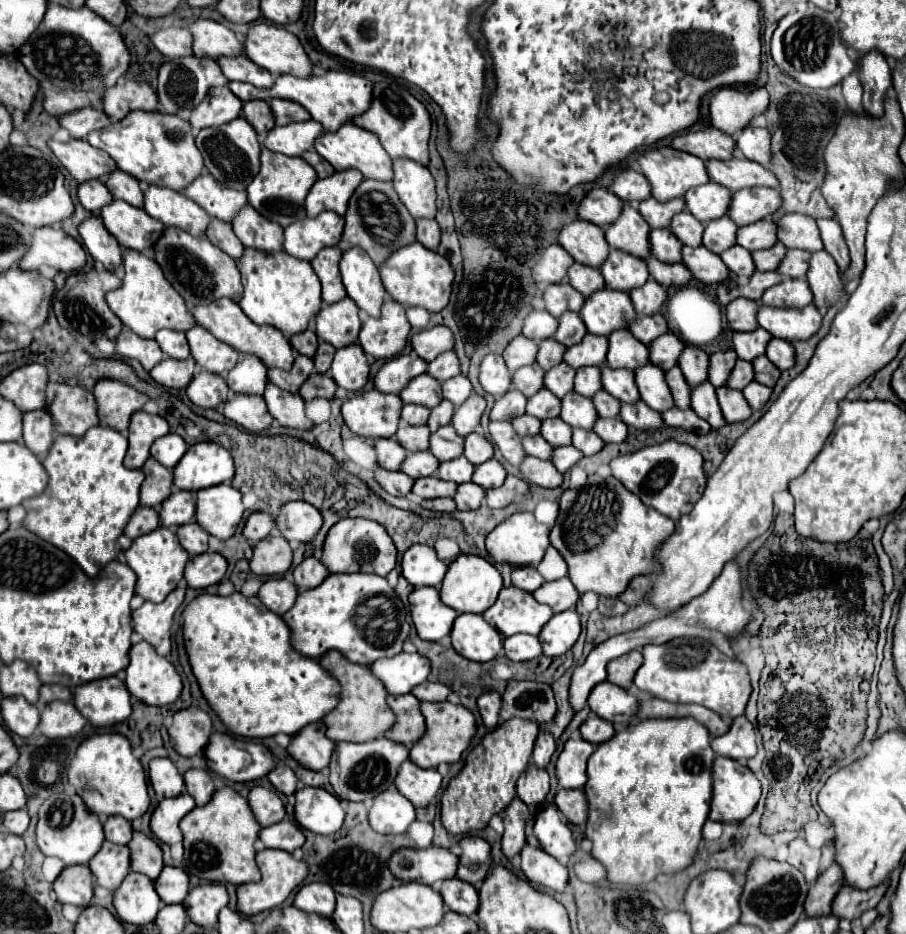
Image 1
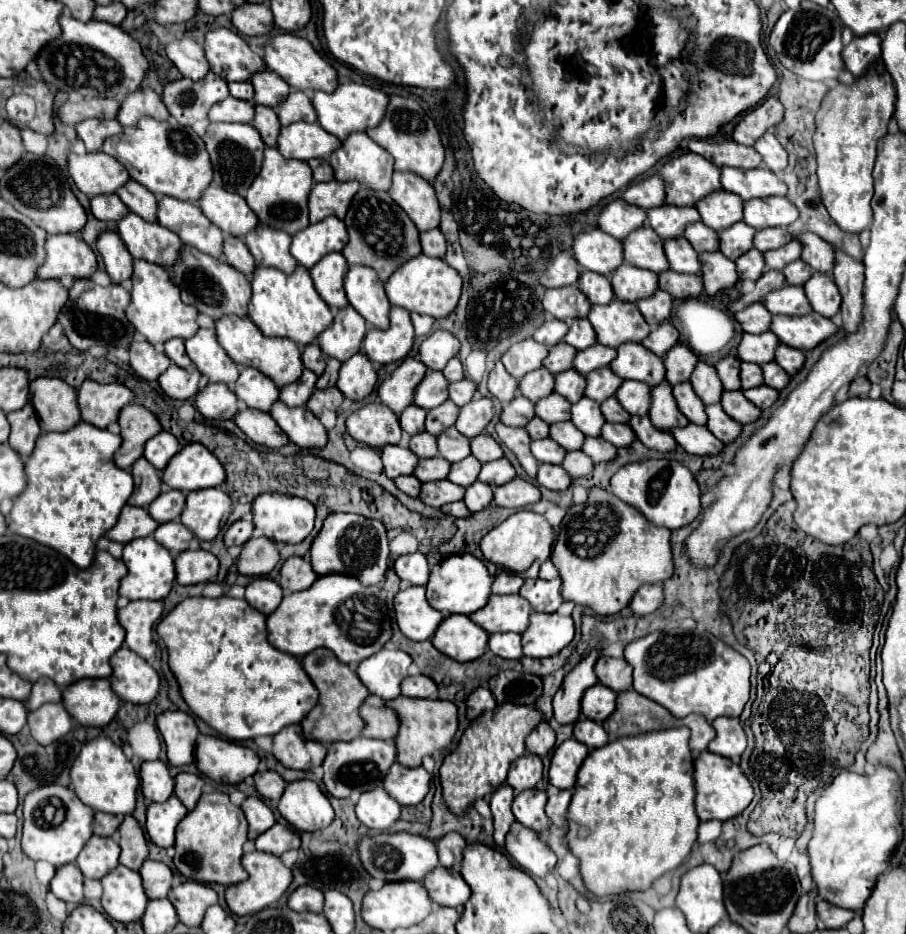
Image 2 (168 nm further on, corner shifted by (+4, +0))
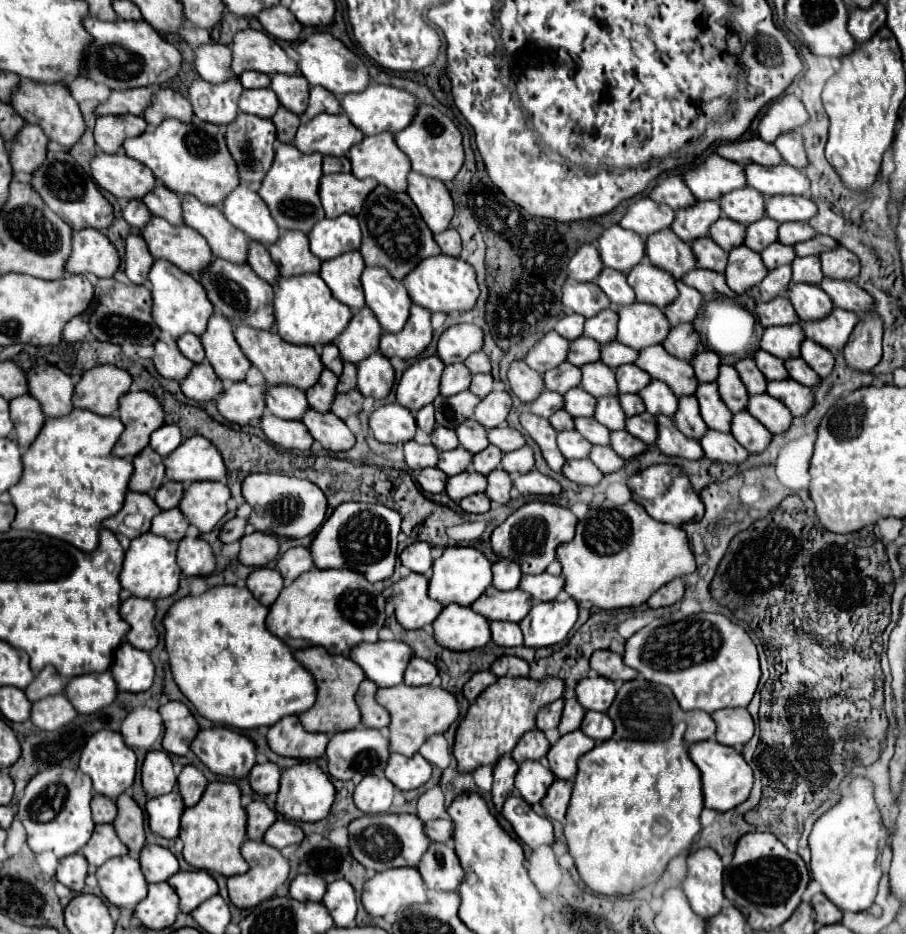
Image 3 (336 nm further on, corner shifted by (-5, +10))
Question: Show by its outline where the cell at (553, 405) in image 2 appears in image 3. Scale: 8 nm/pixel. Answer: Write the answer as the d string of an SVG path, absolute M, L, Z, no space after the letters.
M573 388L565 394L565 410L577 418L577 416L593 416L597 400L585 392L583 388Z

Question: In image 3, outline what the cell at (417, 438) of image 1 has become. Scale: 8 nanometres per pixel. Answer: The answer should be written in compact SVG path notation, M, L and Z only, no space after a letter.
M437 426L437 428L433 430L431 442L433 442L433 446L439 448L441 452L443 452L443 450L453 450L453 448L459 446L459 440L457 440L455 430L449 430L449 428L443 428L443 426Z

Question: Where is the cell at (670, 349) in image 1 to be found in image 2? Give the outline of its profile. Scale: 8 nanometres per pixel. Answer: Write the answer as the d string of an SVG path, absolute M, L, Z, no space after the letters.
M674 344L666 356L664 356L664 366L666 366L666 380L674 386L676 382L684 382L690 378L694 364L698 362L696 354L682 346L682 344Z

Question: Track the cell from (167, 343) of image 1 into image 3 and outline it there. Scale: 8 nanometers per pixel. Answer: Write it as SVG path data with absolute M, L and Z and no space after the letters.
M183 334L179 340L179 350L195 364L201 364L205 360L205 352L203 352L203 346L201 346L201 340L195 336L195 334Z

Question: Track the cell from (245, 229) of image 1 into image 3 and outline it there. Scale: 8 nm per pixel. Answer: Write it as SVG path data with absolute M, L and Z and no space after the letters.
M283 232L281 240L269 246L269 254L283 278L321 270L321 260L311 254L309 238L303 232Z

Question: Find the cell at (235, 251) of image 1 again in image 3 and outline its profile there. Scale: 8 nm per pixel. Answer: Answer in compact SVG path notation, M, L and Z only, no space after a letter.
M251 242L251 246L249 246L249 260L247 260L247 264L253 268L253 272L255 272L261 280L269 282L271 286L275 286L275 284L277 284L279 270L277 270L275 262L271 260L269 250L267 250L263 244Z

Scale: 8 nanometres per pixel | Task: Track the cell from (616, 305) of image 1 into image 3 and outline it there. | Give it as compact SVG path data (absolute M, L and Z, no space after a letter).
M635 302L629 308L617 308L619 314L619 334L617 340L633 350L663 344L671 324L667 322L663 310L653 304Z

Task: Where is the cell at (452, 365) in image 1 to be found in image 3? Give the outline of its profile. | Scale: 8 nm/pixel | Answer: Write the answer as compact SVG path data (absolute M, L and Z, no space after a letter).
M475 352L473 356L469 356L469 358L465 360L465 366L467 366L473 374L479 374L479 372L489 374L489 372L491 372L491 360L489 360L489 356L487 356L485 352Z

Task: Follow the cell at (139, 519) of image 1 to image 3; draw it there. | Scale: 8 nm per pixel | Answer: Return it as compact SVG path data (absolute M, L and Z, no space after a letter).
M127 492L125 494L125 504L123 508L103 520L103 526L109 528L115 534L123 534L127 538L137 538L145 532L149 532L151 518L157 516L161 510L153 502L151 496L141 494L141 492Z

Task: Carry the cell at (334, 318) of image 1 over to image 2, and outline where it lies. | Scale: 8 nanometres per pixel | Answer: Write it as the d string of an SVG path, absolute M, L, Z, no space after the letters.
M344 306L334 314L334 322L324 332L320 332L318 344L326 356L334 356L342 362L360 350L364 334L364 318L360 318L352 306Z

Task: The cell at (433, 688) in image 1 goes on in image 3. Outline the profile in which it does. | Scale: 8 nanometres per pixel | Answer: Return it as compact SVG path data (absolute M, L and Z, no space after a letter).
M411 658L407 670L405 670L405 684L407 686L425 686L425 684L431 684L433 680L437 678L437 668L423 660L423 658Z

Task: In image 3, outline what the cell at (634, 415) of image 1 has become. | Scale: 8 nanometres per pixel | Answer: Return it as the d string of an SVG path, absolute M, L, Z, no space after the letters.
M657 416L659 422L659 438L657 448L667 456L679 456L687 460L701 460L705 456L699 442L689 440L687 436L681 436L675 422L669 416Z

